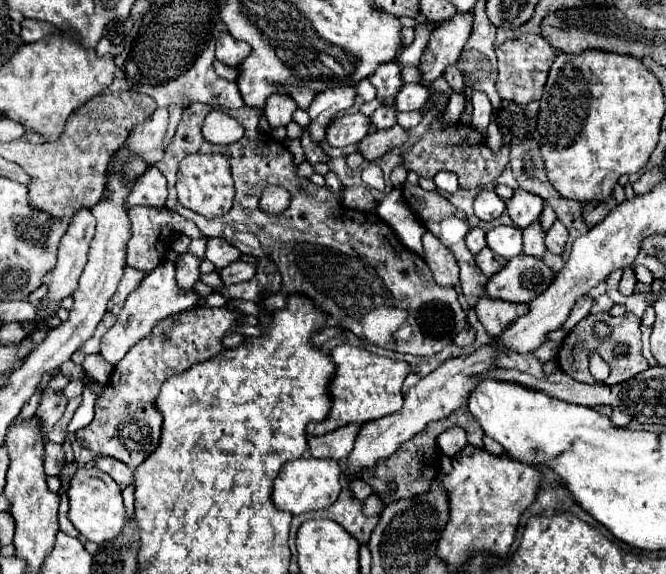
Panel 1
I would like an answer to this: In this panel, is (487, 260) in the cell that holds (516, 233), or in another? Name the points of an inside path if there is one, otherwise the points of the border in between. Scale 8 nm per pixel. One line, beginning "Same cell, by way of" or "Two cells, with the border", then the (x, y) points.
Two cells, with the border (487, 247), (490, 248), (490, 250), (493, 250), (494, 254), (497, 254), (498, 256), (503, 256), (504, 258), (508, 259)

